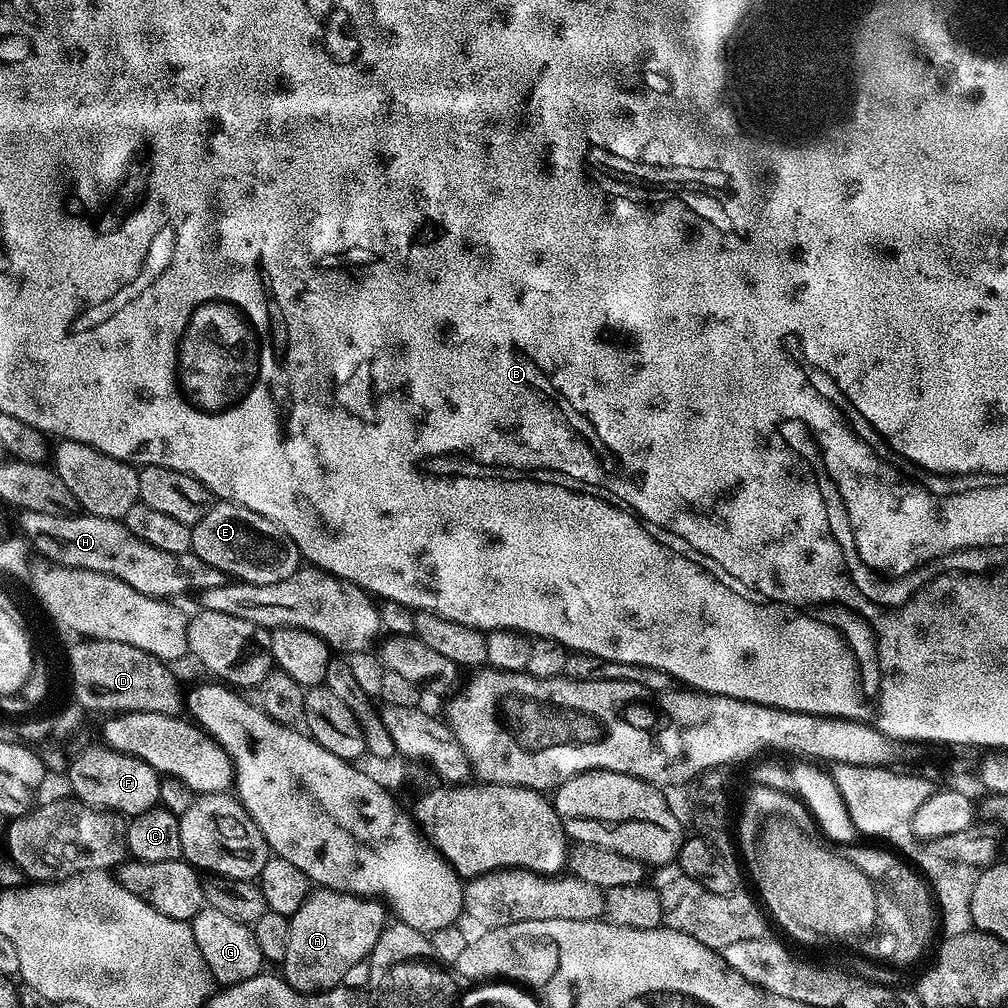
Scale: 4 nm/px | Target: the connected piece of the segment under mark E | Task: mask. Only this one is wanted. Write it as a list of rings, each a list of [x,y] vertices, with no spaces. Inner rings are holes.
[[[232,500],[213,503],[210,514],[191,525],[191,530],[192,553],[237,581],[246,584],[282,582],[302,567],[302,557],[294,538],[290,538],[278,522],[270,522],[270,518],[254,514],[254,510],[246,510],[244,504]]]

